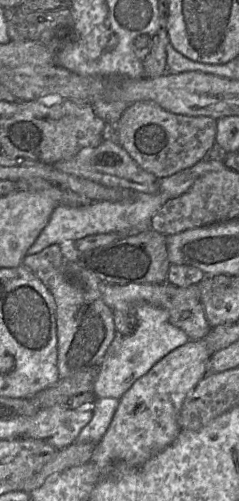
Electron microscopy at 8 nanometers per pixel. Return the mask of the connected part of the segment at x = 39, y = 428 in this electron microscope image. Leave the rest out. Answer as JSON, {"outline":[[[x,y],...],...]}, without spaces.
{"outline":[[[91,386],[89,390],[74,395],[69,401],[69,408],[41,409],[27,420],[22,438],[42,440],[58,450],[72,444],[90,423],[95,399]]]}

